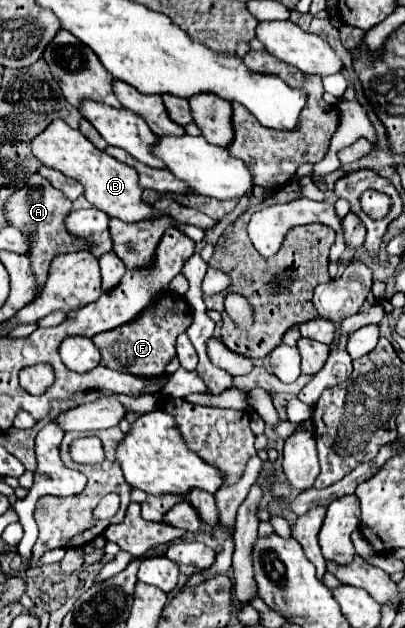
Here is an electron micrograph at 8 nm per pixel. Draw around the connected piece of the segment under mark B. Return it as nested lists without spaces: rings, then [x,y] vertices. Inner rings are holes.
[[[54,119],[40,135],[32,139],[32,155],[46,167],[58,169],[66,177],[76,179],[84,185],[84,195],[96,207],[108,213],[110,217],[118,217],[126,223],[150,219],[162,215],[154,207],[142,201],[142,187],[138,185],[138,175],[132,167],[116,161],[108,153],[96,149],[78,129],[68,127],[64,121]]]

